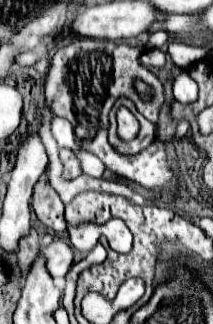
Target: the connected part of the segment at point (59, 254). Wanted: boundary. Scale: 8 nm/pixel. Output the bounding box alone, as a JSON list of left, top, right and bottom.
[40,238,74,278]

